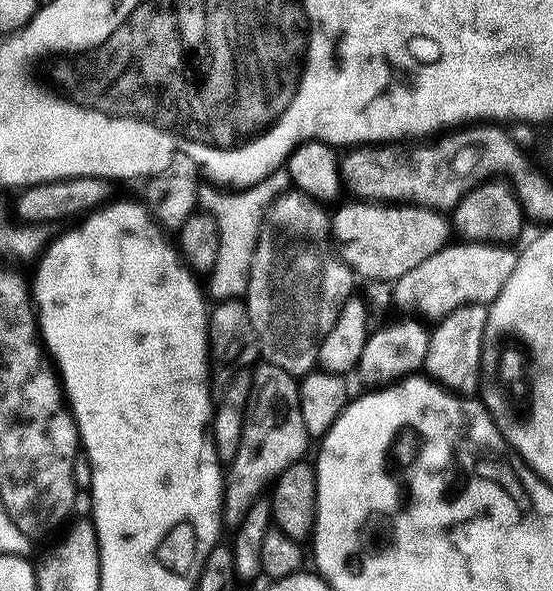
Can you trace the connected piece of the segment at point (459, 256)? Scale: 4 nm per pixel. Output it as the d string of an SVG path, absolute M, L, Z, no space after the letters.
M458 242L443 247L433 257L417 265L417 269L410 270L401 279L394 280L397 306L413 307L428 315L431 321L438 321L470 303L490 305L502 295L518 269L520 252L514 251L514 246L511 245Z

